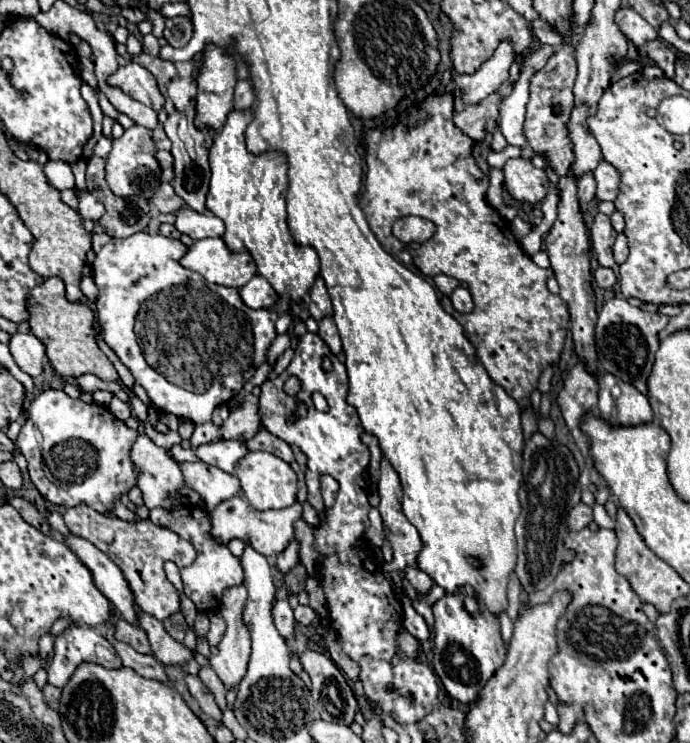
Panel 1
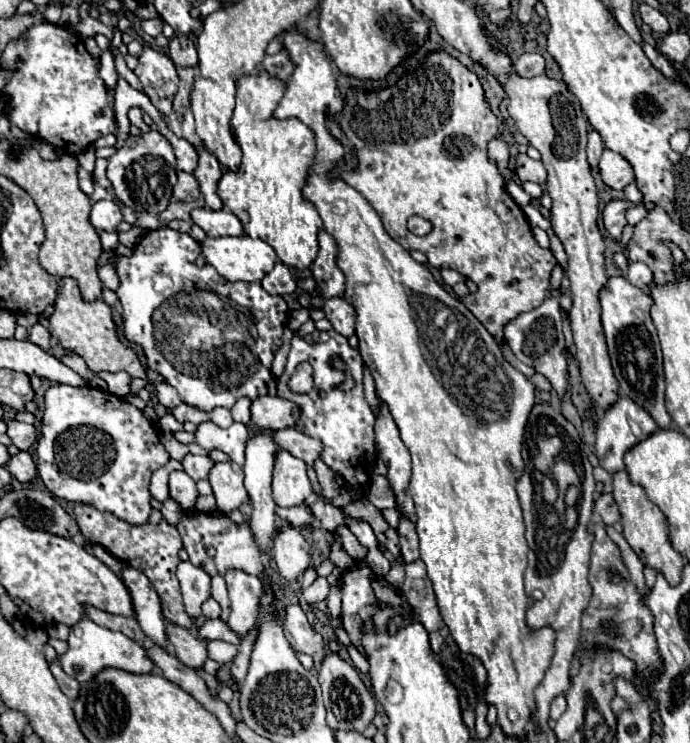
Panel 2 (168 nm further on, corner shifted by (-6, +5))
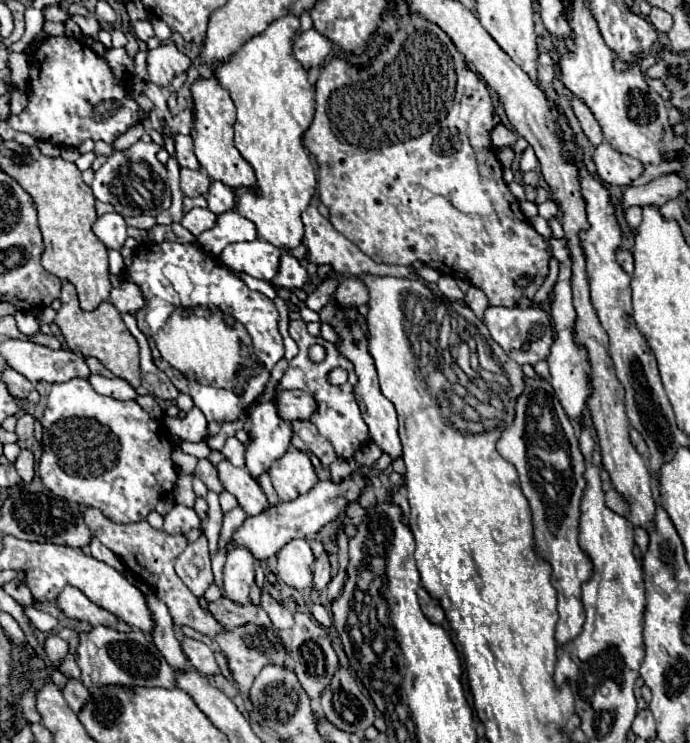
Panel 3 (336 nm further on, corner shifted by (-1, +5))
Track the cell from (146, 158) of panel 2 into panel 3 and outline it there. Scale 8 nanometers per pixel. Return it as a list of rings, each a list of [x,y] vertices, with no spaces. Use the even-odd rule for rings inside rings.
[[[142,140],[130,146],[130,150],[114,152],[108,156],[108,162],[96,170],[96,178],[92,182],[94,196],[100,202],[110,202],[114,210],[122,216],[158,216],[162,210],[170,208],[170,182],[166,168],[158,162],[156,152],[160,150],[158,144],[150,142],[144,144]]]

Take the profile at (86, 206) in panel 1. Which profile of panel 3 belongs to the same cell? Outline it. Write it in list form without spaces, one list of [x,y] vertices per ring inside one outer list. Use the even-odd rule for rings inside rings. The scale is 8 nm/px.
[[[116,212],[100,216],[94,222],[94,234],[100,238],[100,242],[106,248],[112,248],[112,250],[120,250],[124,246],[126,238],[128,238],[124,218],[120,214],[116,214]]]

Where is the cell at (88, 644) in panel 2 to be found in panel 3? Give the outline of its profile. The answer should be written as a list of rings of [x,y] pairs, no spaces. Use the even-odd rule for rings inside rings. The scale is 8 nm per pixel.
[[[94,626],[90,632],[80,632],[76,664],[82,670],[82,684],[86,688],[100,688],[110,684],[128,686],[128,688],[136,688],[136,686],[174,688],[176,686],[176,670],[156,650],[152,638],[140,630],[122,634],[106,626]]]

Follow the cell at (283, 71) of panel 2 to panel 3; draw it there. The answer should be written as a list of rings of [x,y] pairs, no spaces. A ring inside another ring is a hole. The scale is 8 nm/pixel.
[[[314,28],[298,34],[294,42],[294,56],[302,62],[304,68],[324,64],[330,50],[332,50],[332,42],[328,42],[328,38],[324,38]]]

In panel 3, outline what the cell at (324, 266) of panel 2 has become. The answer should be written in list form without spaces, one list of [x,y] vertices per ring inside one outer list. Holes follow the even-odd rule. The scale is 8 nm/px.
[[[310,204],[308,210],[304,210],[302,214],[302,222],[304,222],[304,228],[306,228],[306,234],[304,234],[304,242],[308,246],[308,258],[322,266],[322,264],[332,264],[334,272],[344,276],[344,274],[350,274],[350,276],[360,276],[360,274],[374,274],[374,276],[396,276],[396,278],[410,278],[416,274],[427,282],[436,283],[440,278],[440,273],[426,264],[419,269],[410,268],[410,266],[396,266],[396,264],[382,264],[382,262],[374,262],[372,258],[368,258],[352,240],[348,240],[344,234],[340,234],[332,222],[322,216],[318,212],[318,206],[316,204]]]

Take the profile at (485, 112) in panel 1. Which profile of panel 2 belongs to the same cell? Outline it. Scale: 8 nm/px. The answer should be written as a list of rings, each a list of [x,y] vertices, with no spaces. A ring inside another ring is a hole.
[[[523,54],[513,68],[515,74],[521,74],[521,78],[535,78],[545,72],[545,60],[539,54]]]

